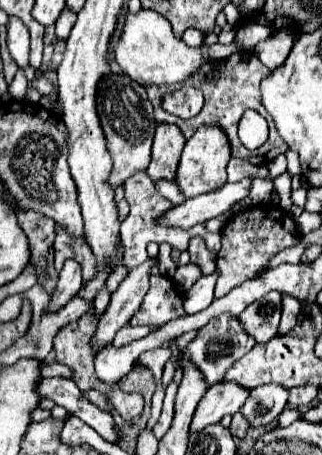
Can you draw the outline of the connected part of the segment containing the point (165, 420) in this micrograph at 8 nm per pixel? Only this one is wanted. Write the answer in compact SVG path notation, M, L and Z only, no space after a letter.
M171 383L171 385L167 387L167 391L165 391L165 401L163 401L161 417L159 417L159 421L157 421L155 429L153 429L153 433L155 433L155 437L157 437L157 439L161 439L161 437L169 431L169 427L171 427L171 423L173 423L175 395L177 395L177 385L175 385L175 383Z

